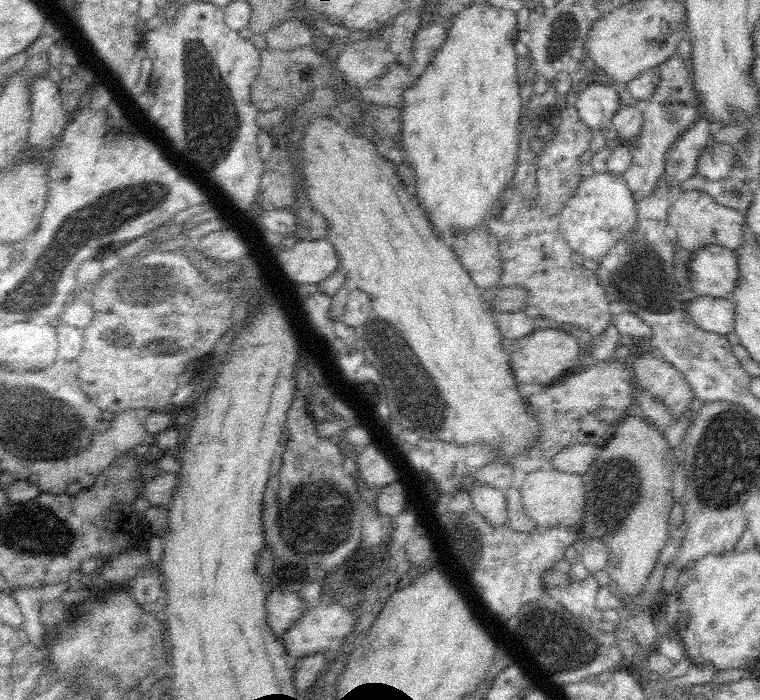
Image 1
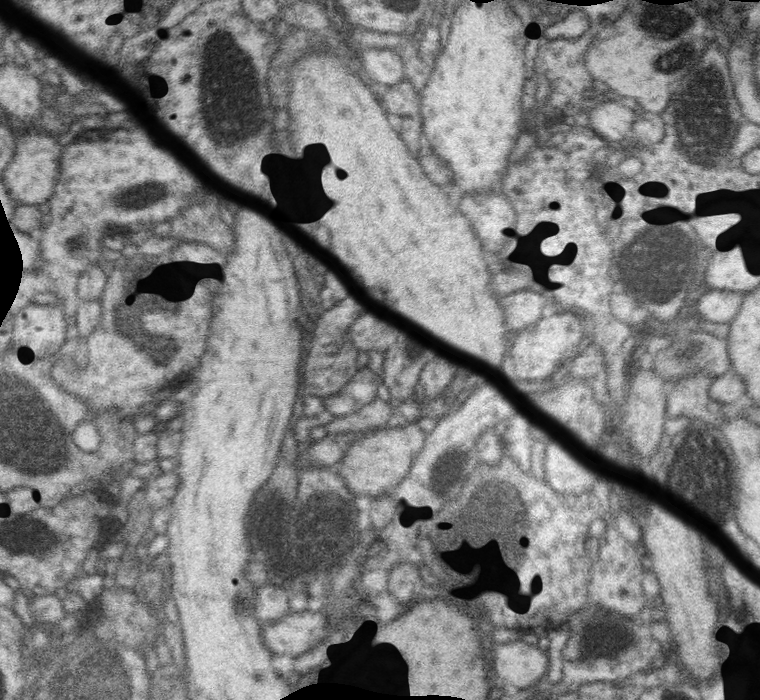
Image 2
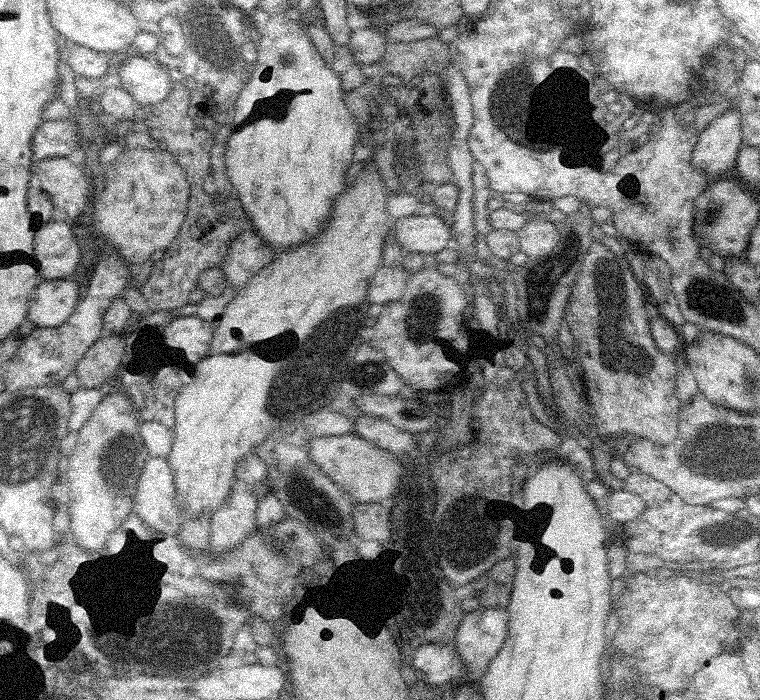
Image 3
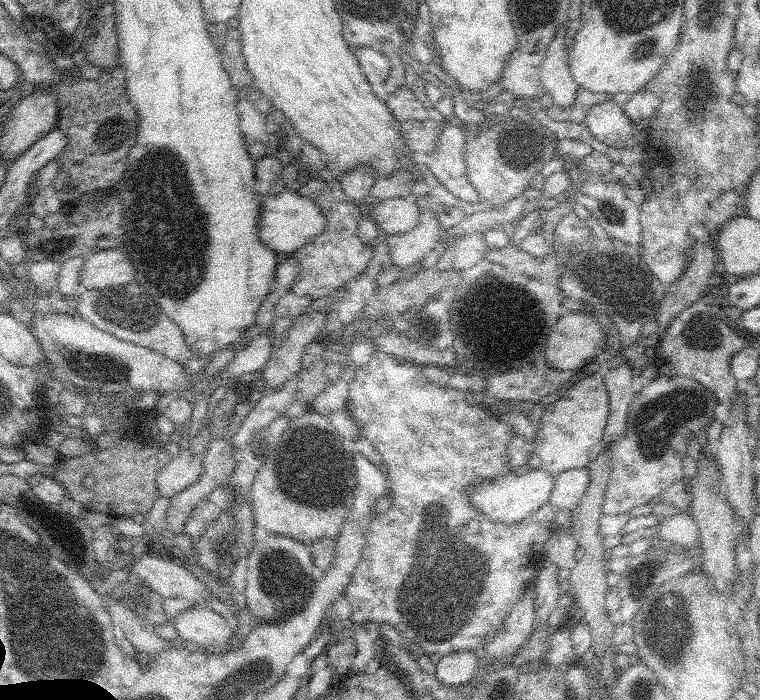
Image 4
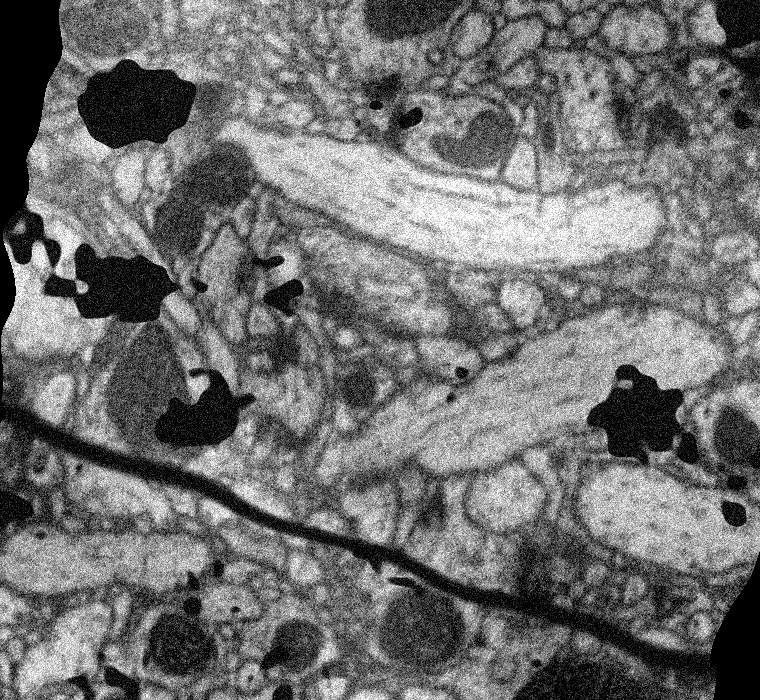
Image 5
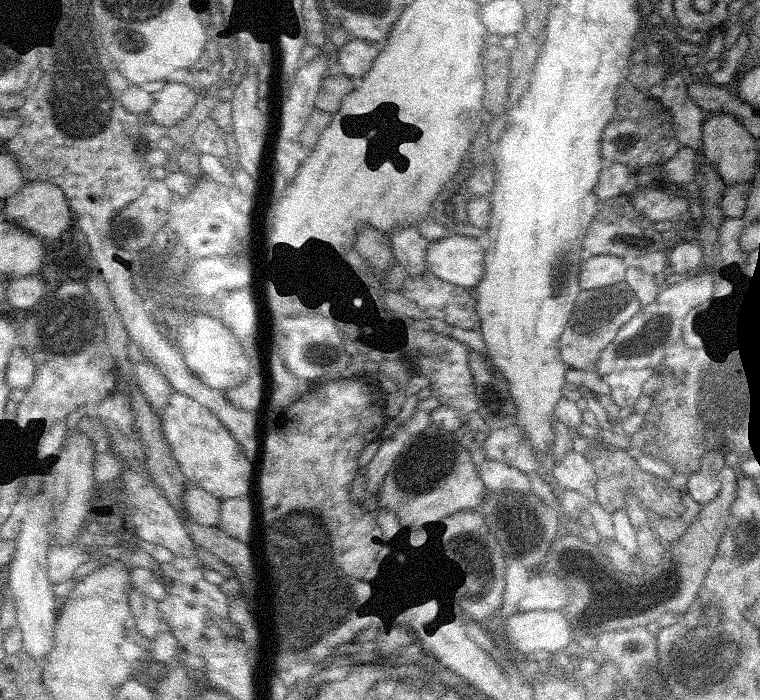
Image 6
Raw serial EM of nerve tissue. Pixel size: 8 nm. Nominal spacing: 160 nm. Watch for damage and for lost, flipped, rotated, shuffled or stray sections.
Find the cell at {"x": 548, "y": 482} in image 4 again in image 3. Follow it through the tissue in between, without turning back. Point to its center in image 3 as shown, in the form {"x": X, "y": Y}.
{"x": 154, "y": 500}

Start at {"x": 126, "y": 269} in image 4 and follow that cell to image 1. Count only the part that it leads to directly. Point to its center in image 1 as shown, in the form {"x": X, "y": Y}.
{"x": 232, "y": 244}

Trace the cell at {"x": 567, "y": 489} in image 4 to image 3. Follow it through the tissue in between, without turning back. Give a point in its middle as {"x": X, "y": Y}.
{"x": 158, "y": 440}

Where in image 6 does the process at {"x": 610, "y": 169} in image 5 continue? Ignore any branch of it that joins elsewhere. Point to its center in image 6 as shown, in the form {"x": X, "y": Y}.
{"x": 640, "y": 135}

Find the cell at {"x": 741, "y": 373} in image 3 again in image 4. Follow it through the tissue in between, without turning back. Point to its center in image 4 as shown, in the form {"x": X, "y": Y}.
{"x": 13, "y": 341}

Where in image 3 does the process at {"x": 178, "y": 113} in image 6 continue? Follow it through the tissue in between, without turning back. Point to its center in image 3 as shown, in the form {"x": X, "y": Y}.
{"x": 147, "y": 83}

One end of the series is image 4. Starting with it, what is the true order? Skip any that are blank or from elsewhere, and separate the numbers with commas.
4, 6, 5, 2, 1, 3

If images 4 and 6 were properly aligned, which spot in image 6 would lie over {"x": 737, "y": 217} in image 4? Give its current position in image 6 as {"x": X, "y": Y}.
{"x": 42, "y": 190}

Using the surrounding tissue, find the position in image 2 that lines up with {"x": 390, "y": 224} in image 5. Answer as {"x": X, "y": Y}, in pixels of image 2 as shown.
{"x": 280, "y": 353}

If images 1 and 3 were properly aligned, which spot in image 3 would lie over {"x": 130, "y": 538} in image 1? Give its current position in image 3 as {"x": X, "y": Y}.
{"x": 649, "y": 538}

